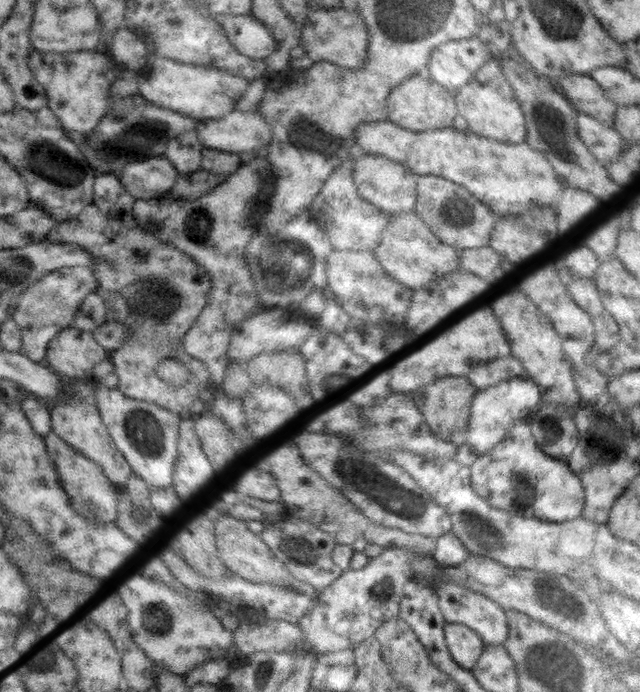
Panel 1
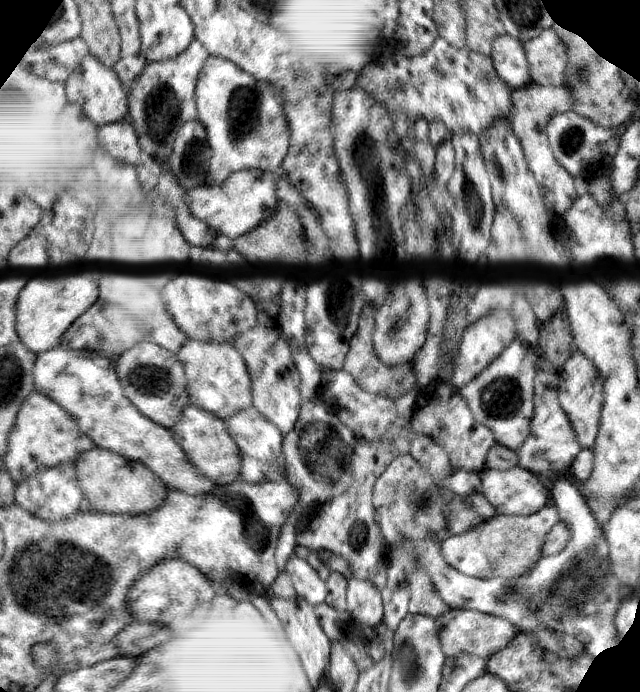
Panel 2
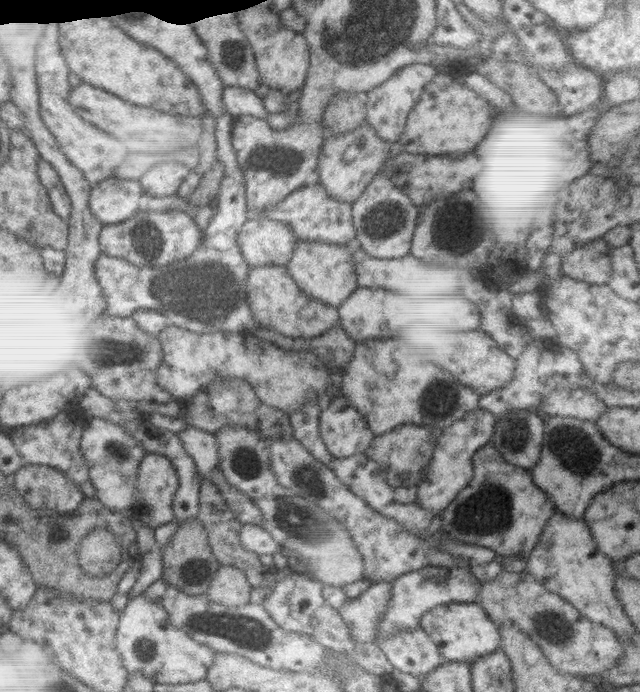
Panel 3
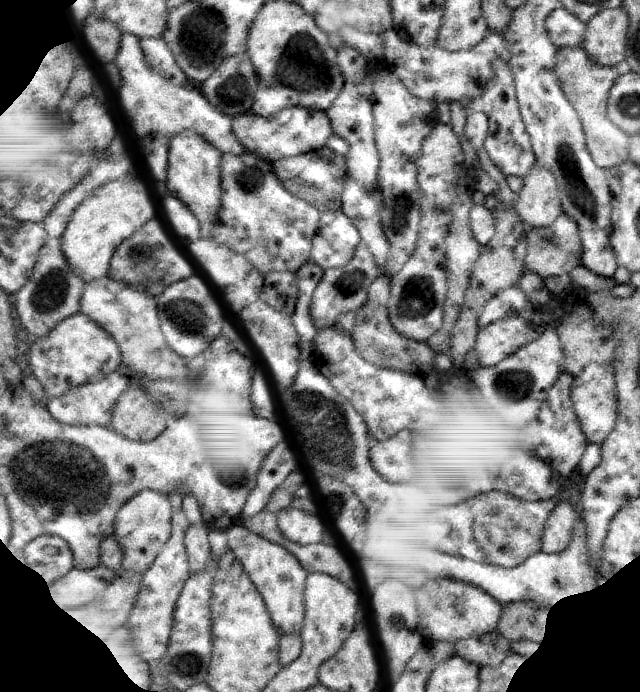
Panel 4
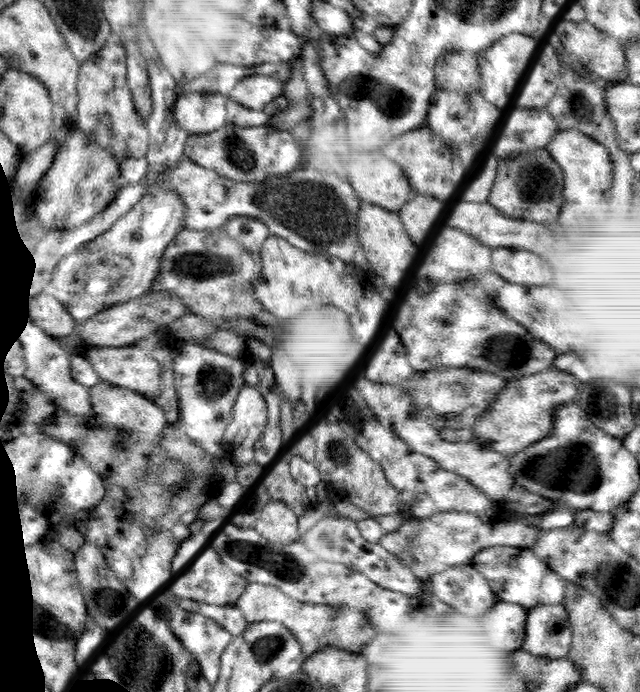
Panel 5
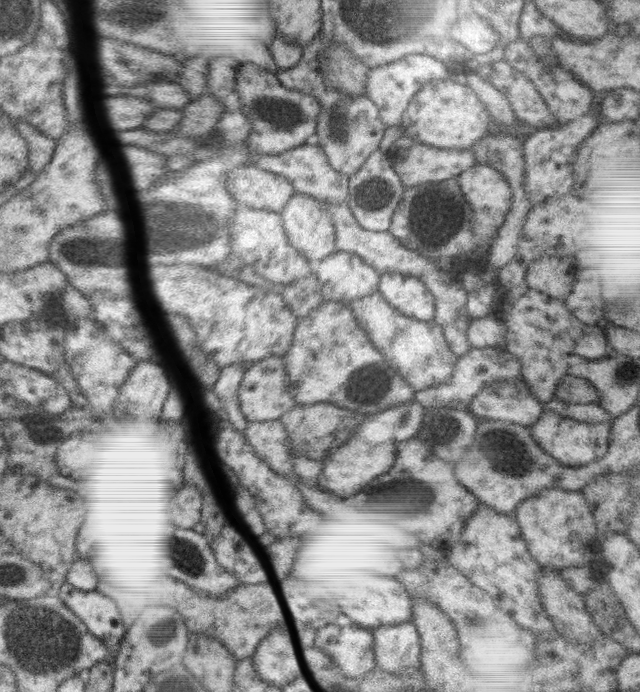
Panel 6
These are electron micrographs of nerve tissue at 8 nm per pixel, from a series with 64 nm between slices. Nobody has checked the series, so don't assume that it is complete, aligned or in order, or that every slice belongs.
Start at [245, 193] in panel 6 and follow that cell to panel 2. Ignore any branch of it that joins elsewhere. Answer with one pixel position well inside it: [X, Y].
[260, 440]

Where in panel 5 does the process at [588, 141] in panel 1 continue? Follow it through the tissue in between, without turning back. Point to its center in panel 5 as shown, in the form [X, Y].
[631, 107]

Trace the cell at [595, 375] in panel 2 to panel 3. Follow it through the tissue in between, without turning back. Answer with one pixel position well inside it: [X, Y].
[41, 489]

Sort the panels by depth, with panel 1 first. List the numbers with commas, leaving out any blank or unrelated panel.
1, 2, 4, 5, 3, 6

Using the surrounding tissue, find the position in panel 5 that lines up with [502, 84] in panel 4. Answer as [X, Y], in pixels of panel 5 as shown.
[383, 574]

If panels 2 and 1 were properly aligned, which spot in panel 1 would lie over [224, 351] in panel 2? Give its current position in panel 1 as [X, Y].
[415, 276]

